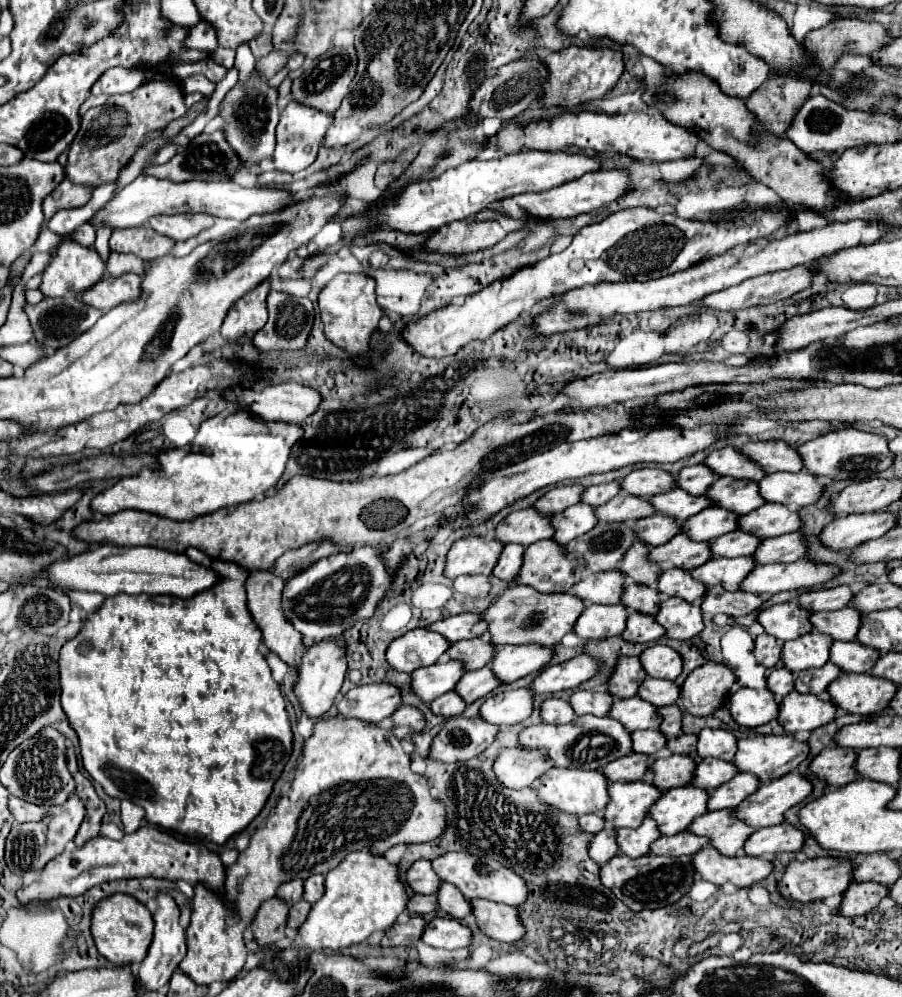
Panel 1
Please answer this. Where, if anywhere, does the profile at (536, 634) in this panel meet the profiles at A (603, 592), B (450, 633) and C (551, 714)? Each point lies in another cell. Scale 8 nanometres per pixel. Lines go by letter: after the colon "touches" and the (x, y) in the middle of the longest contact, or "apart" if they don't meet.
A: touches (579, 597)
B: touches (488, 624)
C: apart

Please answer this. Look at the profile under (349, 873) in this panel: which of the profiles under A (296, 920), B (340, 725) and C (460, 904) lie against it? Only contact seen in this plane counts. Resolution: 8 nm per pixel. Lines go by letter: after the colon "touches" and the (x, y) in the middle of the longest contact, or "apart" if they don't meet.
A: touches (306, 918)
B: touches (351, 852)
C: apart

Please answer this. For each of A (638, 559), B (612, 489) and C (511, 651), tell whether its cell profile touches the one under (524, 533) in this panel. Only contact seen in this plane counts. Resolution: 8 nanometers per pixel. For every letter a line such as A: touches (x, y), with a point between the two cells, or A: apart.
A: apart
B: apart
C: apart

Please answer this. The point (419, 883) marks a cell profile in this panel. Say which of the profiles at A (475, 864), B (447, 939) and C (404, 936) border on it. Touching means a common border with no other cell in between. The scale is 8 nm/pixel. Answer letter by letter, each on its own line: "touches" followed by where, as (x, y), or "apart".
A: touches (436, 872)
B: apart
C: apart

